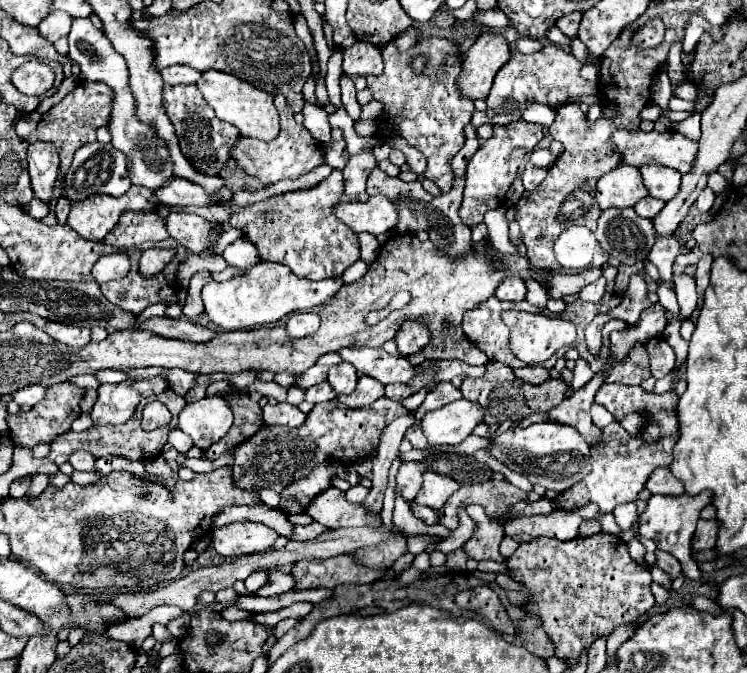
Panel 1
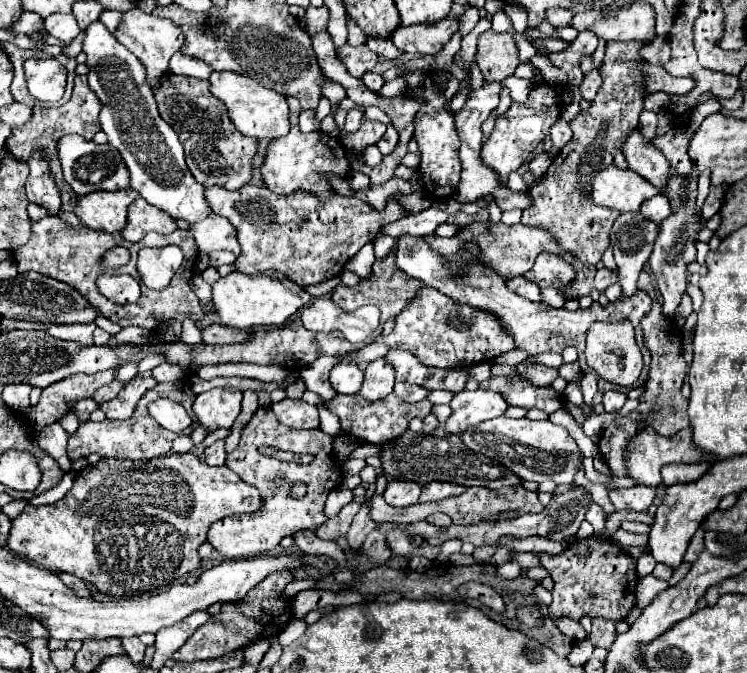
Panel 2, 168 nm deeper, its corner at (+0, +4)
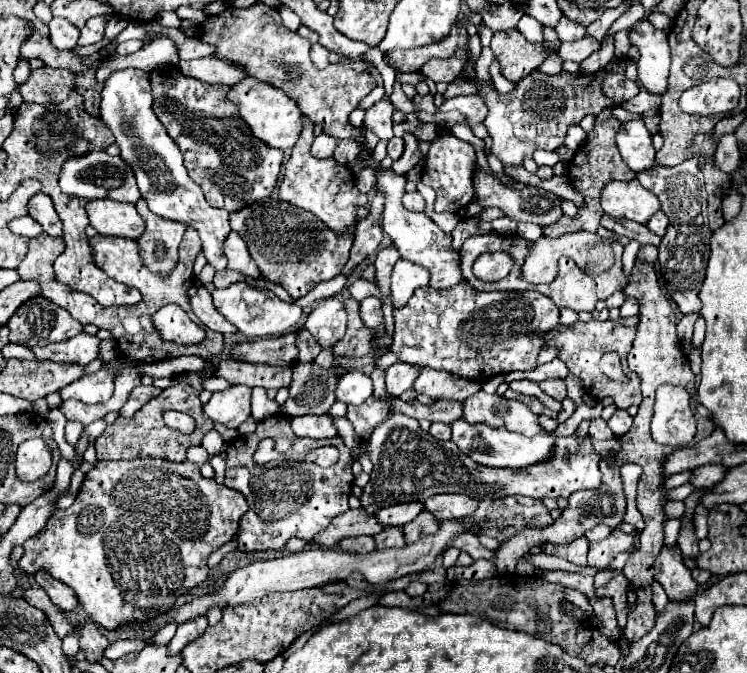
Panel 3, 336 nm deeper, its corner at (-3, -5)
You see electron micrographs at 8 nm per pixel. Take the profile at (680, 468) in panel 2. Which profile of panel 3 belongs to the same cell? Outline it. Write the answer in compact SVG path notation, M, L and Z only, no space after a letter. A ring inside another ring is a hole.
M707 463L707 465L701 465L693 471L691 475L691 483L697 487L697 489L703 489L703 487L713 487L717 483L723 481L727 473L727 467L723 467L721 463Z

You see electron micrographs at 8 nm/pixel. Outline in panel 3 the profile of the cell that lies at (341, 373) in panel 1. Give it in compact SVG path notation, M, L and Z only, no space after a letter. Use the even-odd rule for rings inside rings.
M361 371L345 373L339 379L339 385L335 389L337 399L347 405L361 405L367 397L371 397L371 393L373 393L371 379L369 379L369 375L361 373Z

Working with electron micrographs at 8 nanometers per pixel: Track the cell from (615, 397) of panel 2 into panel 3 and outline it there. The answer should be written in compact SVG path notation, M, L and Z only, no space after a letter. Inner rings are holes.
M617 409L617 411L613 413L613 417L607 421L607 425L609 425L609 429L613 431L613 435L621 437L621 435L625 435L625 433L631 429L631 425L633 425L633 417L631 417L627 411Z

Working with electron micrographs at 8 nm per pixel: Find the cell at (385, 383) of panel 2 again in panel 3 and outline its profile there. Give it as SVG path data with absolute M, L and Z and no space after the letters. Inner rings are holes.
M397 361L395 365L391 365L385 373L387 391L391 393L391 397L399 397L403 391L411 389L415 379L419 377L419 371L421 371L419 365L409 365L405 361Z

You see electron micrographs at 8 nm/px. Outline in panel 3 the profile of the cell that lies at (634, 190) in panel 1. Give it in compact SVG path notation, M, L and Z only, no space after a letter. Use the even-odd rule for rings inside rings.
M611 181L603 187L601 207L609 217L631 219L637 223L647 223L651 215L655 215L661 205L659 199L643 189L639 181Z

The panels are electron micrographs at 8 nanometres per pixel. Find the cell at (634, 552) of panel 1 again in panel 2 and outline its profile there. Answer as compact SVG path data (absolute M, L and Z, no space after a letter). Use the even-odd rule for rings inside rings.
M650 552L640 554L636 562L638 562L636 572L640 572L640 578L642 578L642 576L646 576L646 574L650 574L650 572L654 570L654 566L656 566L656 560L654 560L654 556L652 556Z

